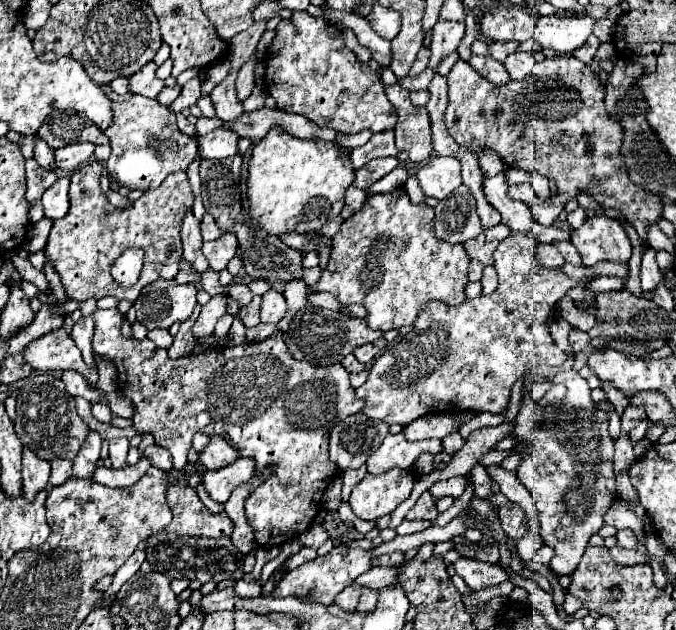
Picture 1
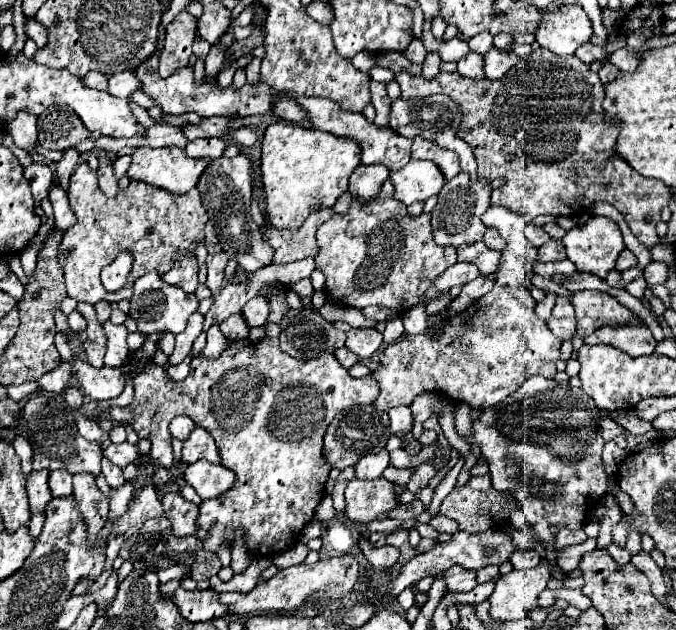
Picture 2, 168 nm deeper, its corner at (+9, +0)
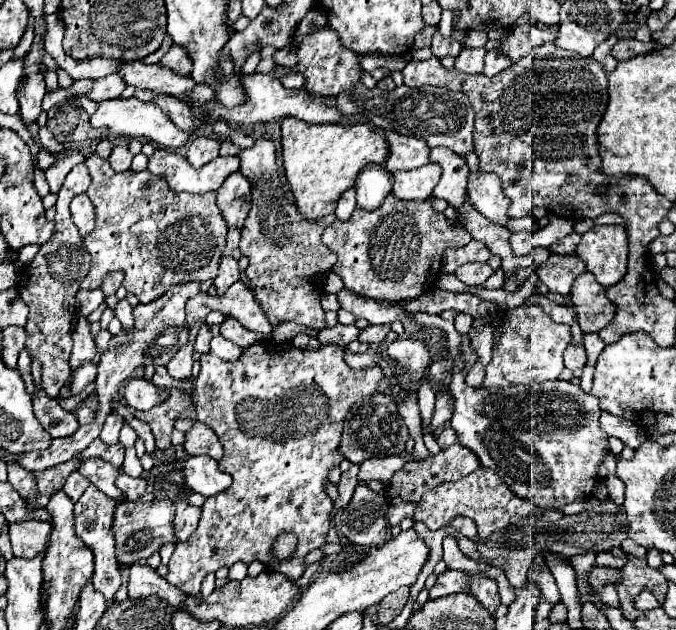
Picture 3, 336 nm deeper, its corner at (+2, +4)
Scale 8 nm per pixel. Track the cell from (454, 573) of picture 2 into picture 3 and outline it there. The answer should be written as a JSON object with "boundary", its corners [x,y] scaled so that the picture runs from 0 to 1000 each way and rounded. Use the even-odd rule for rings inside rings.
{"boundary":[[[660,905],[657,911],[648,914],[648,924],[642,933],[636,933],[636,949],[651,949],[651,946],[666,946],[675,940],[689,940],[692,933],[692,914],[680,905]]]}

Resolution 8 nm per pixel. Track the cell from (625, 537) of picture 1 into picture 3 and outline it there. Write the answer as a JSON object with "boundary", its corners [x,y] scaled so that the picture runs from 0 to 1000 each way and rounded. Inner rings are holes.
{"boundary":[[[899,752],[896,768],[899,768],[902,794],[911,800],[923,800],[923,765],[911,752]]]}

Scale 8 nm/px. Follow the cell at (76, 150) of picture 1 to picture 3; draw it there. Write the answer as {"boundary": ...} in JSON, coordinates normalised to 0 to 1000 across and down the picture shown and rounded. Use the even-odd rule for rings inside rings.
{"boundary":[[[115,260],[101,283],[95,286],[95,295],[86,305],[83,321],[83,365],[77,381],[71,381],[65,390],[59,390],[56,403],[41,422],[33,422],[30,432],[30,451],[27,463],[30,473],[44,489],[41,511],[36,517],[38,524],[38,552],[44,556],[47,568],[59,568],[65,575],[65,616],[74,629],[86,629],[89,616],[104,597],[104,556],[107,556],[107,511],[112,505],[112,463],[118,460],[118,448],[133,429],[133,403],[124,394],[124,378],[118,375],[112,356],[104,346],[104,321],[109,311],[124,308],[133,295],[133,276],[127,270],[127,260]]]}

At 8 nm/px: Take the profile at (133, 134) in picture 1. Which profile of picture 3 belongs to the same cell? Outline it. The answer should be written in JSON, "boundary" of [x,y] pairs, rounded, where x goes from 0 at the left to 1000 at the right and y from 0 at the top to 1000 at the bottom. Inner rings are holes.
{"boundary":[[[237,235],[222,248],[219,270],[237,283],[243,283],[257,305],[320,305],[328,289],[355,270],[355,251],[352,248],[334,248],[320,251],[308,257],[299,267],[278,263],[278,254],[254,238]]]}

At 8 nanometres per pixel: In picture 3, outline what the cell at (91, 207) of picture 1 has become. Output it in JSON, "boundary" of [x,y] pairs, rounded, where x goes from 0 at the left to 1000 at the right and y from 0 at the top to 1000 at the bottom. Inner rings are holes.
{"boundary":[[[136,244],[130,248],[127,254],[127,263],[130,263],[130,273],[136,279],[136,292],[130,298],[130,314],[136,314],[139,327],[142,327],[142,362],[139,368],[133,368],[127,378],[124,378],[124,390],[130,394],[133,406],[136,406],[136,422],[133,422],[133,432],[127,435],[127,441],[121,444],[121,457],[127,460],[139,460],[139,457],[148,457],[151,451],[151,441],[160,435],[160,429],[180,429],[186,438],[183,438],[183,457],[198,467],[207,479],[225,479],[231,473],[237,473],[240,467],[249,463],[251,454],[257,451],[272,451],[272,448],[305,448],[305,444],[317,444],[322,438],[322,419],[325,419],[325,410],[328,410],[328,400],[334,394],[334,378],[337,378],[337,356],[331,352],[322,327],[320,327],[320,305],[308,305],[308,308],[263,308],[263,305],[254,305],[254,298],[234,279],[222,276],[219,270],[213,273],[198,273],[198,270],[186,270],[186,273],[169,273],[163,257],[148,251],[145,244]]]}

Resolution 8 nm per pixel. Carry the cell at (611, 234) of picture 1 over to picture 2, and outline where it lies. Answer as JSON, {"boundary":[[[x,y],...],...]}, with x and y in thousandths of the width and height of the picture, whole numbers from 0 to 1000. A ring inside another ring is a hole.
{"boundary":[[[877,343],[865,356],[839,365],[839,371],[830,378],[830,384],[839,397],[839,410],[854,422],[857,432],[874,432],[886,441],[895,441],[898,432],[910,425],[910,413],[925,394],[916,359],[895,343]]]}

